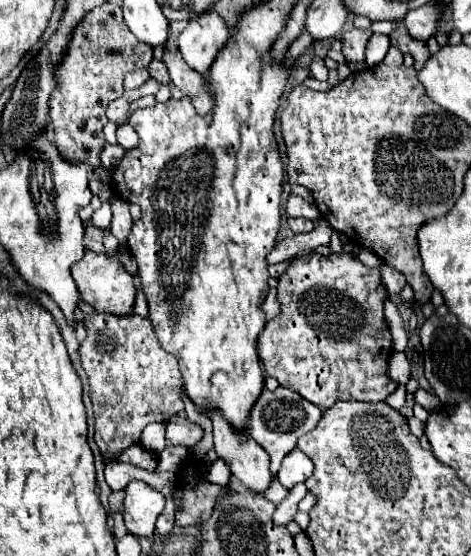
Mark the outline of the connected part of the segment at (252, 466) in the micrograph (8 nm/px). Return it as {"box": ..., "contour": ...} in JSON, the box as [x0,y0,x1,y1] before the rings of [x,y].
{"box":[210,413,274,495],"contour":[[[212,413],[210,419],[212,419],[212,425],[214,425],[214,449],[216,449],[218,457],[222,457],[228,463],[232,475],[248,491],[262,495],[274,481],[274,473],[270,471],[270,457],[268,457],[268,453],[250,435],[234,433],[234,429],[228,425],[228,421],[220,413]]]}

